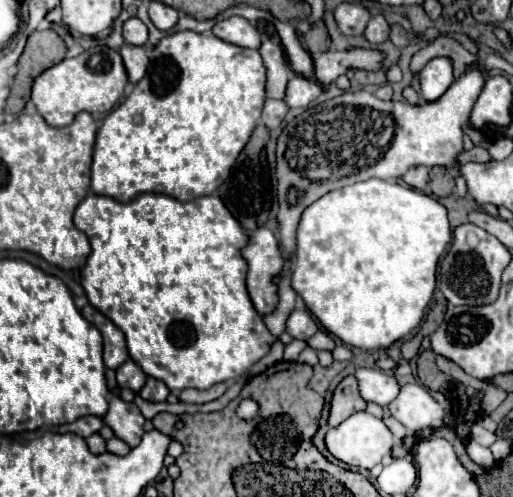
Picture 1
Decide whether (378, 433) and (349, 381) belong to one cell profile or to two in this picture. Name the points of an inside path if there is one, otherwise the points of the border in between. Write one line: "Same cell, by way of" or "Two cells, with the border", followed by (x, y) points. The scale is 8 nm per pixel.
Two cells, with the border (329, 427), (336, 427), (338, 424), (344, 422), (346, 418), (349, 418), (350, 416), (352, 416), (352, 414), (355, 414), (356, 412), (368, 410)

